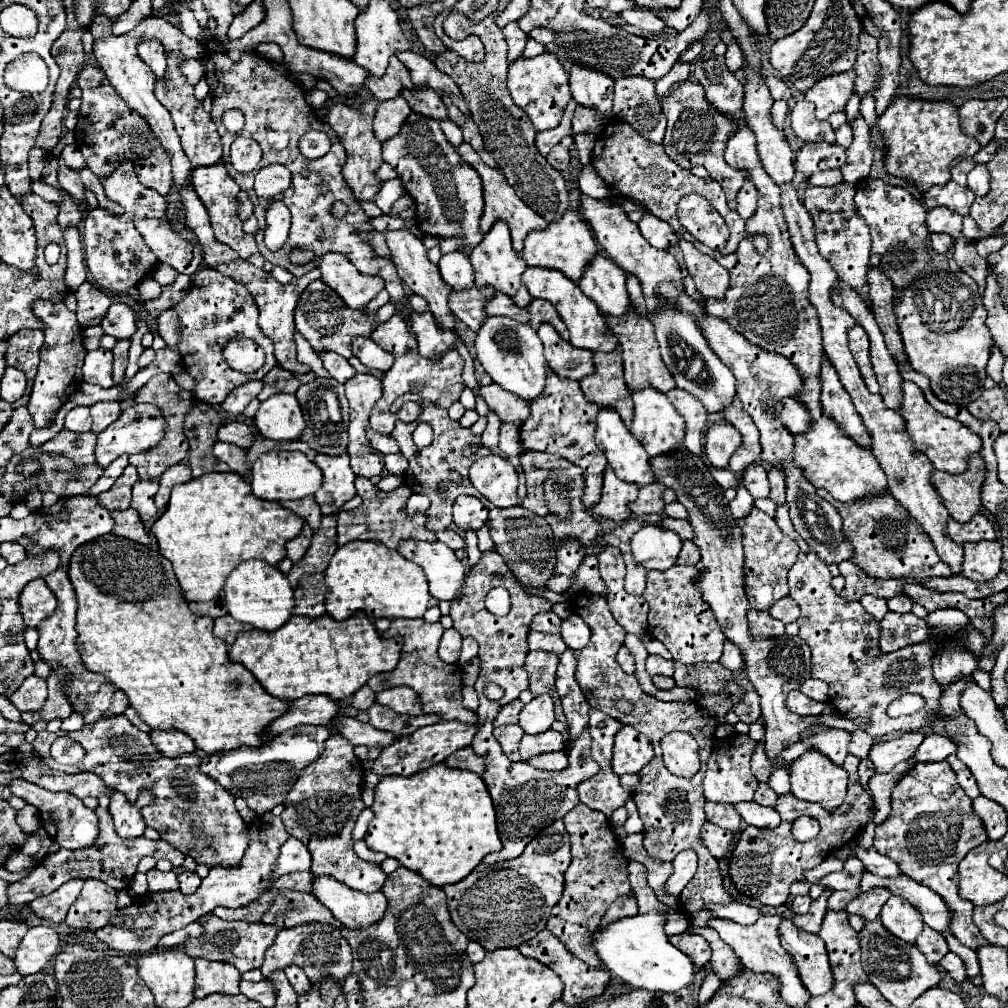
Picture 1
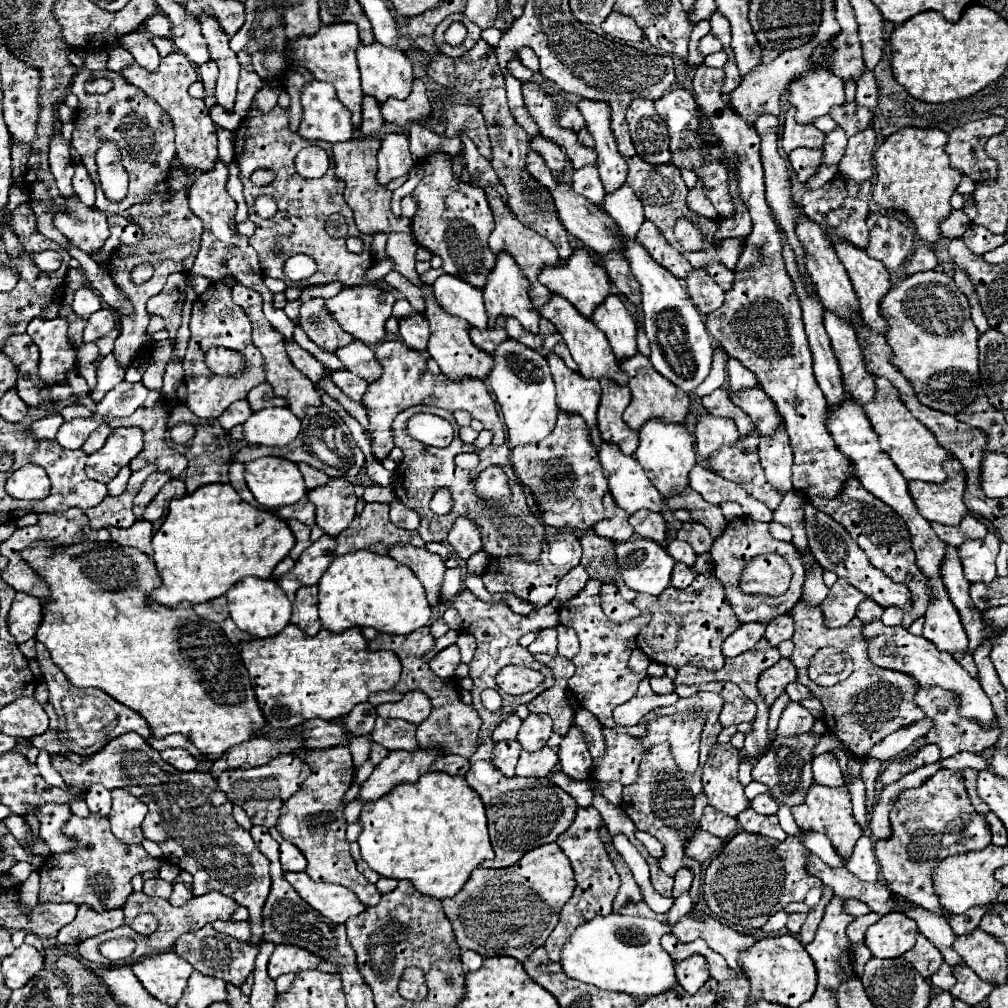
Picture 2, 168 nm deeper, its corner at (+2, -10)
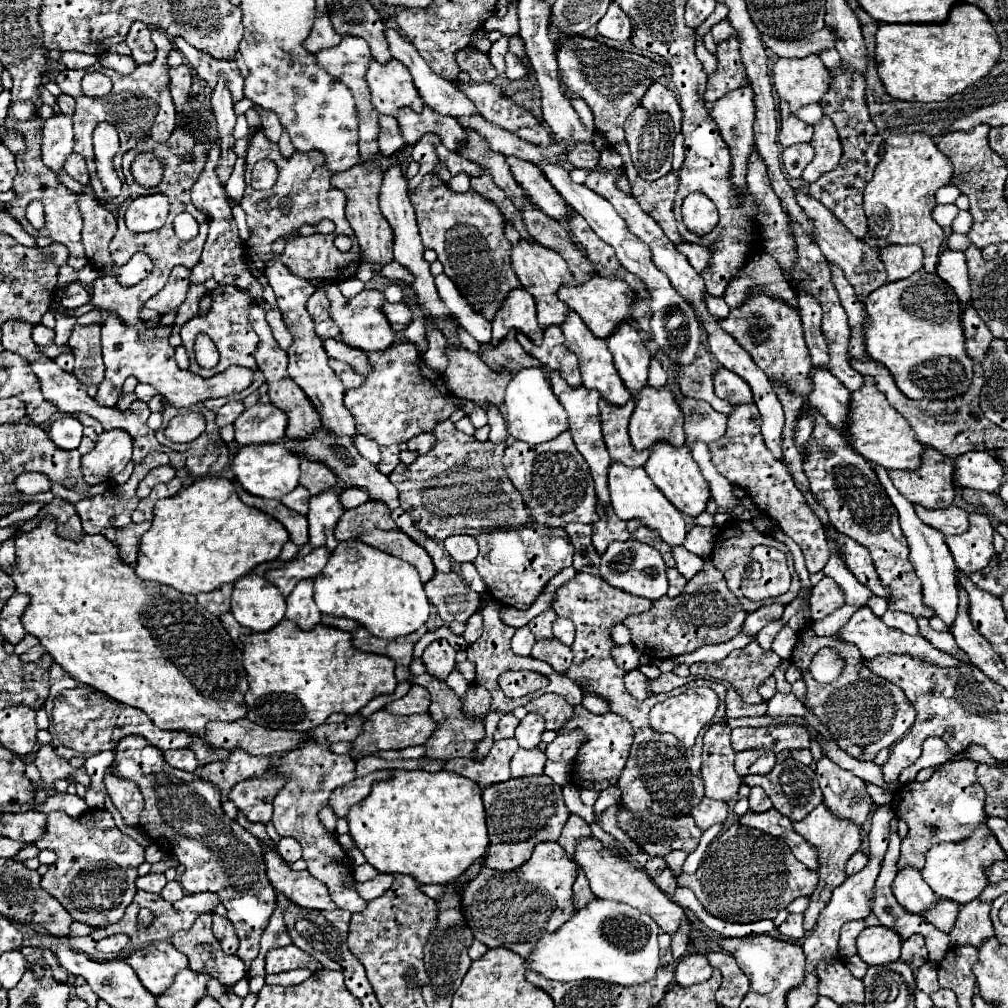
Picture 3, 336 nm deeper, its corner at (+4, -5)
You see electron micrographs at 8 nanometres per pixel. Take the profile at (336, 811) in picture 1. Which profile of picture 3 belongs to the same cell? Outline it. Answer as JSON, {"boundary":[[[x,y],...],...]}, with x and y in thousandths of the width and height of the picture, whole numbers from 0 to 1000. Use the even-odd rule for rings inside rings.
{"boundary":[[[304,737],[302,741],[290,743],[280,753],[276,753],[272,757],[272,763],[288,771],[284,781],[276,785],[276,789],[270,795],[272,799],[270,816],[272,816],[274,826],[290,830],[300,838],[302,854],[306,856],[308,868],[312,868],[325,880],[331,896],[337,902],[343,902],[347,906],[361,904],[365,896],[357,890],[353,882],[353,874],[349,868],[349,854],[345,852],[343,844],[335,836],[335,830],[331,828],[331,824],[325,824],[315,811],[315,805],[325,799],[329,785],[333,781],[347,777],[353,771],[351,753],[347,749],[329,747],[327,737]]]}

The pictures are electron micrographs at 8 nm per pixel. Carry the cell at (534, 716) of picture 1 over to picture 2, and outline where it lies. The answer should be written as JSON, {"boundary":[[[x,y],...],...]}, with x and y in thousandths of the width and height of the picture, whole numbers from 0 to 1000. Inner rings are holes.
{"boundary":[[[526,708],[514,726],[514,736],[518,738],[520,744],[532,746],[542,740],[544,732],[548,728],[548,712],[540,708]]]}

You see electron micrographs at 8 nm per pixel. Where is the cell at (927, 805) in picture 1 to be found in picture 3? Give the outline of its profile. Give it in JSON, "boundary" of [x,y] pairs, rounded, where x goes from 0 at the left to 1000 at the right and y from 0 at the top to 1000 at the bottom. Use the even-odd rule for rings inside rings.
{"boundary":[[[952,753],[952,755],[944,755],[935,759],[931,765],[927,765],[927,769],[917,775],[917,777],[897,777],[891,781],[891,785],[887,787],[885,793],[885,805],[891,813],[901,816],[901,828],[899,832],[895,832],[895,840],[893,840],[893,852],[889,856],[891,864],[895,864],[895,860],[917,860],[917,852],[919,846],[923,844],[925,838],[929,836],[937,836],[937,834],[954,834],[954,830],[960,830],[970,818],[978,816],[978,807],[976,807],[976,783],[970,779],[968,775],[968,765],[970,757],[962,755],[962,753]]]}

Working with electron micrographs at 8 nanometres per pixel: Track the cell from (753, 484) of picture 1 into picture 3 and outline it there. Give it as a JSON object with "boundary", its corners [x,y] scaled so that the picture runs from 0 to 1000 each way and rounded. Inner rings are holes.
{"boundary":[[[748,400],[730,402],[726,412],[722,414],[722,426],[716,436],[710,439],[704,439],[706,457],[714,471],[718,471],[726,481],[736,483],[748,501],[762,513],[770,515],[776,527],[790,537],[796,543],[796,549],[800,553],[800,563],[804,568],[812,568],[817,564],[819,555],[823,555],[823,543],[817,531],[815,519],[812,519],[812,511],[800,501],[798,491],[790,485],[784,469],[780,467],[778,459],[768,455],[764,447],[758,441],[758,436],[754,432],[754,408]]]}

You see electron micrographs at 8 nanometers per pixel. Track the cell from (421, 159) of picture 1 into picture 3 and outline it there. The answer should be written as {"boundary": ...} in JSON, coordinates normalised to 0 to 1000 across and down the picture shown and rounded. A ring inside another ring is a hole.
{"boundary":[[[431,172],[421,174],[417,186],[411,191],[407,191],[407,199],[413,207],[415,227],[417,227],[421,245],[433,249],[437,261],[440,263],[440,271],[452,281],[452,285],[464,297],[464,301],[472,309],[476,309],[484,316],[488,316],[488,311],[496,307],[496,301],[502,295],[502,291],[510,285],[516,285],[516,279],[506,265],[506,241],[500,235],[500,217],[498,217],[498,211],[494,209],[494,205],[490,205],[490,201],[478,197],[478,193],[468,188],[462,191],[448,189]]]}

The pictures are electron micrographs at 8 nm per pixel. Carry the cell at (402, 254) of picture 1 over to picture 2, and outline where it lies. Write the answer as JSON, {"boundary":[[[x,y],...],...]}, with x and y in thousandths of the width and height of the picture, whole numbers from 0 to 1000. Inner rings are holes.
{"boundary":[[[421,282],[419,284],[421,296],[423,296],[423,317],[427,319],[427,339],[425,339],[425,351],[435,359],[437,367],[440,373],[444,373],[450,379],[456,379],[458,375],[474,375],[474,377],[482,377],[484,371],[488,369],[488,361],[490,355],[482,349],[476,349],[466,333],[464,333],[464,321],[460,321],[458,317],[452,317],[450,313],[444,313],[435,302],[433,296],[429,294],[429,284]]]}

